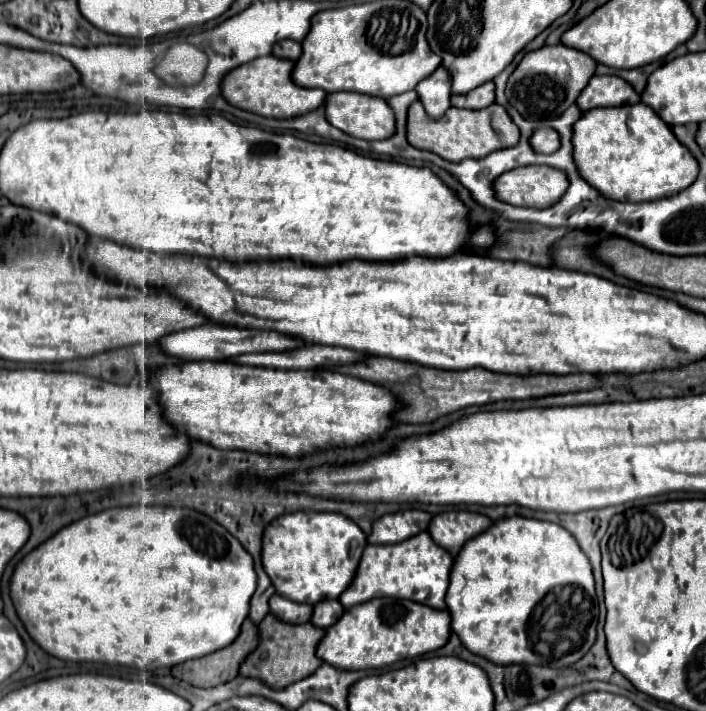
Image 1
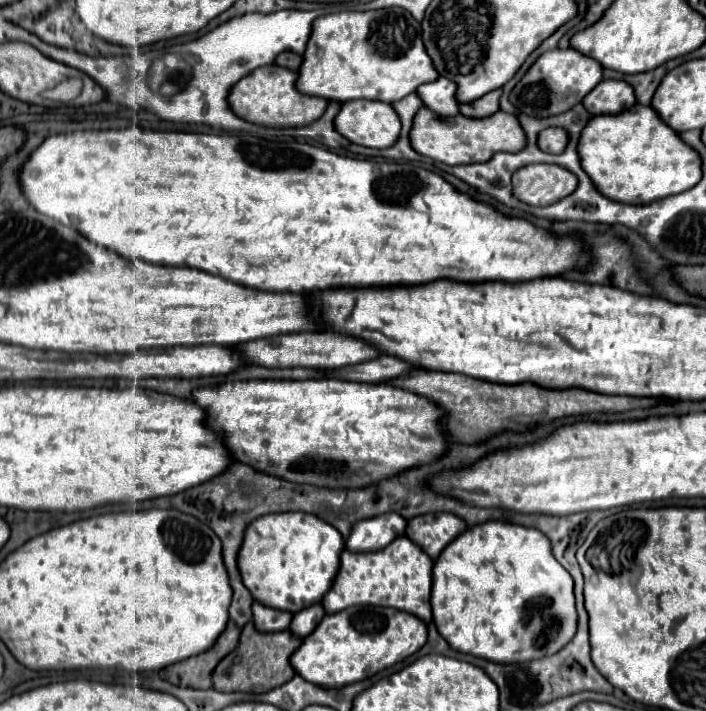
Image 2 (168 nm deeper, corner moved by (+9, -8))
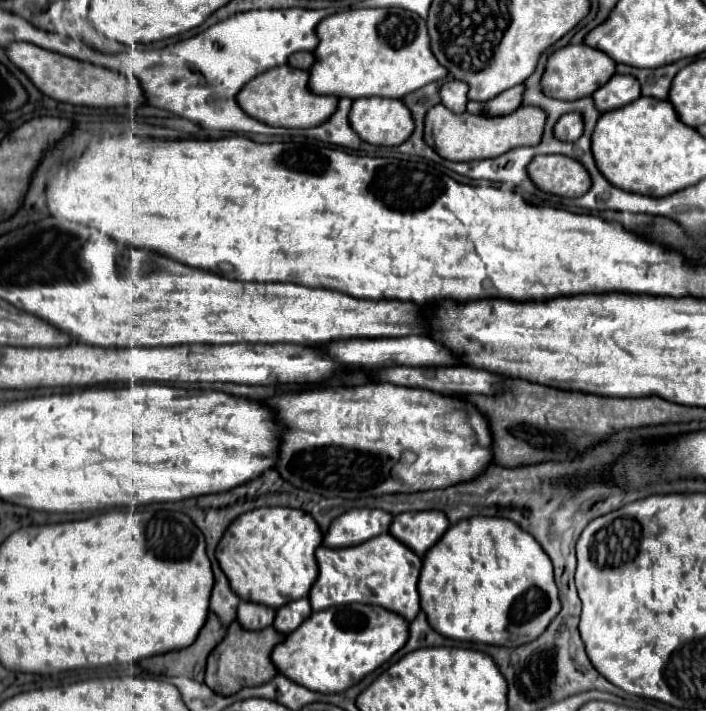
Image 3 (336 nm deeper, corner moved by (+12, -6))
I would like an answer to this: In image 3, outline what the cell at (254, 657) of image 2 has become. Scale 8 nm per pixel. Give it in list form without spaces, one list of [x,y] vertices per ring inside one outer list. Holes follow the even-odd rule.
[[[234,621],[228,627],[226,639],[208,657],[206,685],[220,695],[234,695],[244,687],[258,687],[258,685],[272,681],[278,675],[278,669],[272,663],[270,653],[284,639],[286,637],[282,633],[278,633],[274,627],[262,629],[262,631],[246,631],[240,627],[238,621]]]

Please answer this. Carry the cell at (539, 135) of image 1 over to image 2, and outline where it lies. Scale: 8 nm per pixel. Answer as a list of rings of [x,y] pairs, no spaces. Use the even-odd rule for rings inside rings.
[[[549,127],[539,133],[539,147],[547,153],[559,153],[565,151],[569,141],[569,135],[563,127]]]

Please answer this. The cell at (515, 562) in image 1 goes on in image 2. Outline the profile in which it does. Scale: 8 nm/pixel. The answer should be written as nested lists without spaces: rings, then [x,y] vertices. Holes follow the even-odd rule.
[[[507,521],[473,525],[443,549],[443,555],[435,559],[435,571],[431,571],[431,577],[433,621],[441,637],[461,653],[471,653],[495,663],[523,663],[555,655],[575,635],[577,611],[573,579],[567,569],[555,561],[549,539],[537,529]]]

